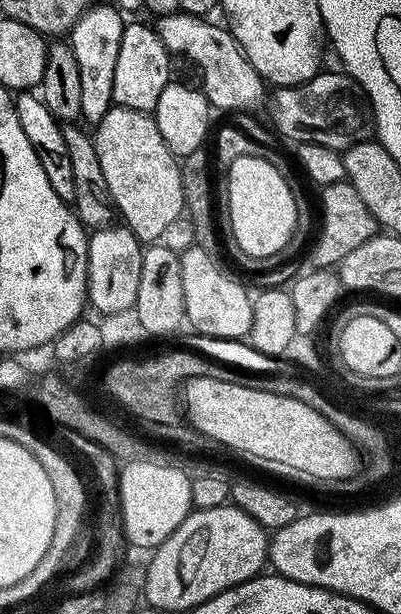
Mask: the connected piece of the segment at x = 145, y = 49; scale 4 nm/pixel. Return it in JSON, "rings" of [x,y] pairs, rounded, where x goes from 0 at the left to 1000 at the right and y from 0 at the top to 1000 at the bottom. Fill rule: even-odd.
{"rings":[[[319,37],[307,49],[299,86],[292,88],[289,117],[282,121],[279,164],[302,176],[337,176],[374,184],[384,178],[401,147],[429,129],[429,86],[397,62],[384,44],[367,39]]]}

